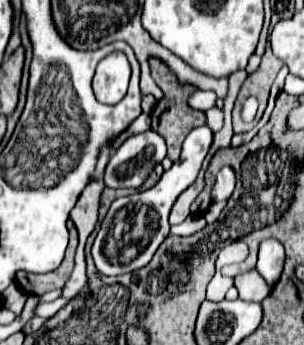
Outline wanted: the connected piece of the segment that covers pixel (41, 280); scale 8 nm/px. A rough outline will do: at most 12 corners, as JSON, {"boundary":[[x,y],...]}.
{"boundary":[[76,228],[60,268],[46,274],[18,272],[16,282],[26,292],[48,292],[64,286],[72,272],[78,244]]}

